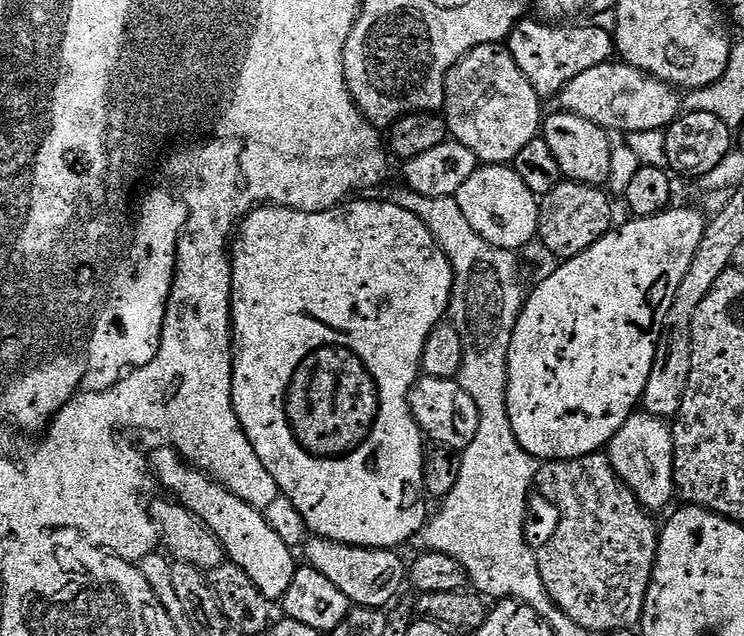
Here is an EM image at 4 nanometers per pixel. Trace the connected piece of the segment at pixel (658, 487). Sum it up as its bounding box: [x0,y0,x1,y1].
[606,414,674,514]

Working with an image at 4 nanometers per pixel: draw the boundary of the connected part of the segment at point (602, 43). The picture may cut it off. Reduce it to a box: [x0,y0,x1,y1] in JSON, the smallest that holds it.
[506,20,615,100]

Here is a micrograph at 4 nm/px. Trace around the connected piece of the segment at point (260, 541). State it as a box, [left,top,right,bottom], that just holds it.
[196,482,296,602]

